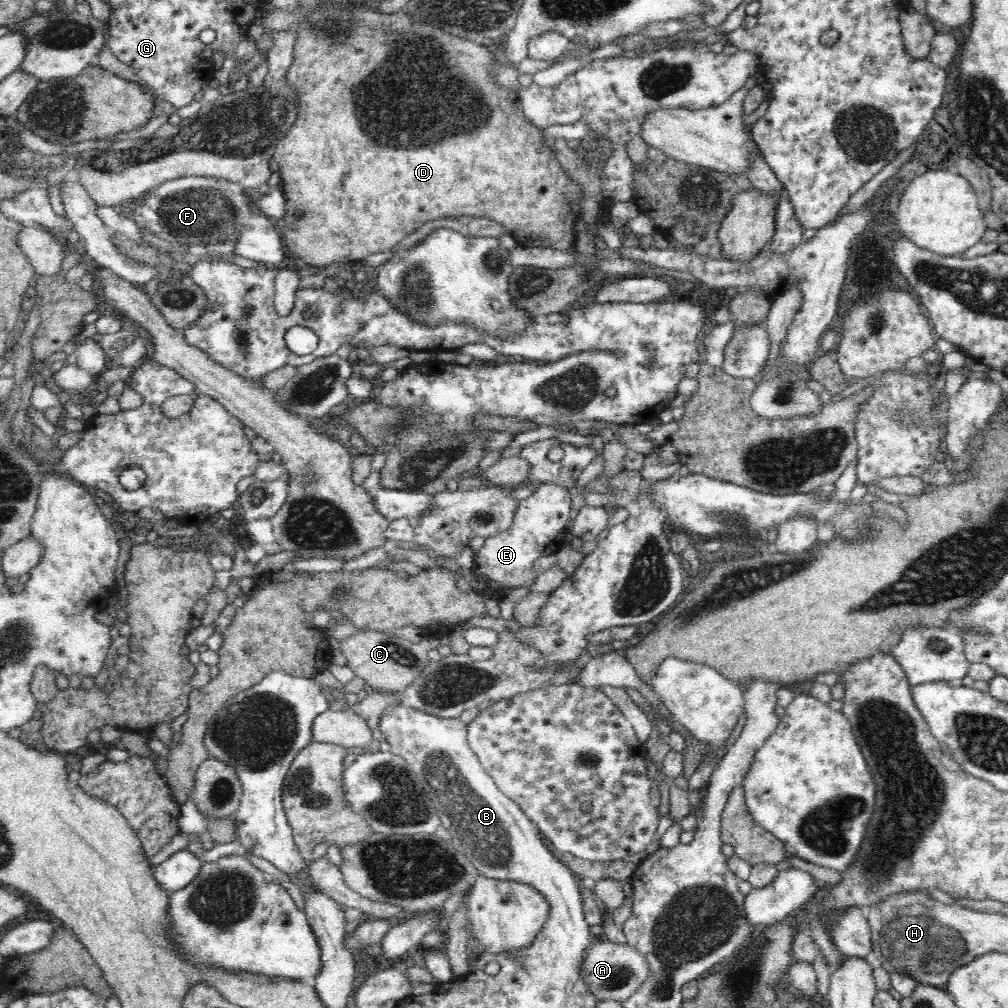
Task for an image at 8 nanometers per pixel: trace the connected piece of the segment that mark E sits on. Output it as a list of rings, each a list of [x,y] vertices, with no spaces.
[[[556,484],[540,485],[530,496],[520,499],[514,510],[512,525],[508,530],[485,540],[484,547],[477,552],[473,570],[481,579],[501,584],[505,591],[530,586],[536,575],[530,571],[532,562],[540,556],[556,554],[556,550],[568,541],[566,527],[572,510],[568,489]]]

